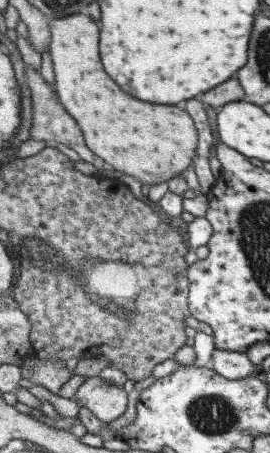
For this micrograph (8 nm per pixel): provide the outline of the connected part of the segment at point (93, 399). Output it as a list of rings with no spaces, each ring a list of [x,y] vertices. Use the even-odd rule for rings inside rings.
[[[93,376],[85,377],[85,381],[78,386],[73,399],[90,411],[101,422],[112,422],[124,413],[127,404],[126,386],[118,386],[106,379]]]

